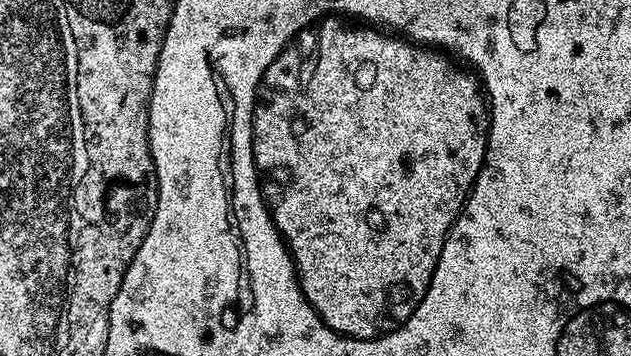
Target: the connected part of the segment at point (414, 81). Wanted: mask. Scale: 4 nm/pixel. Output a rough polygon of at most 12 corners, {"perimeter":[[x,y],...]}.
{"perimeter":[[329,17],[254,106],[318,317],[410,319],[485,164],[440,50]]}

